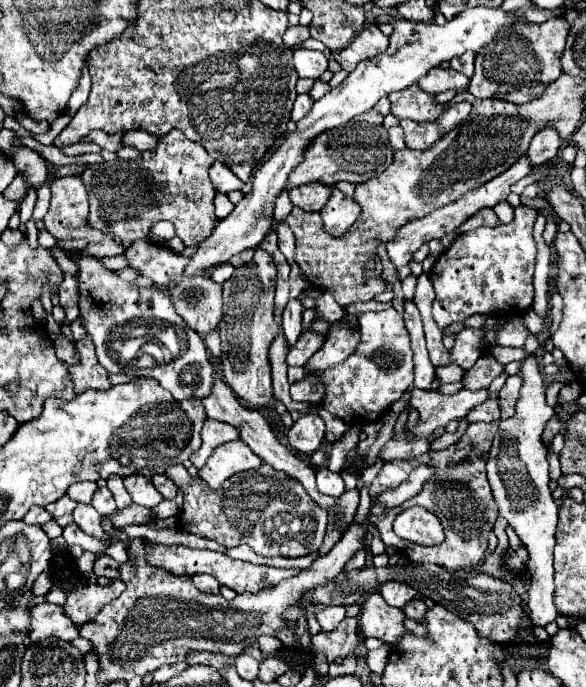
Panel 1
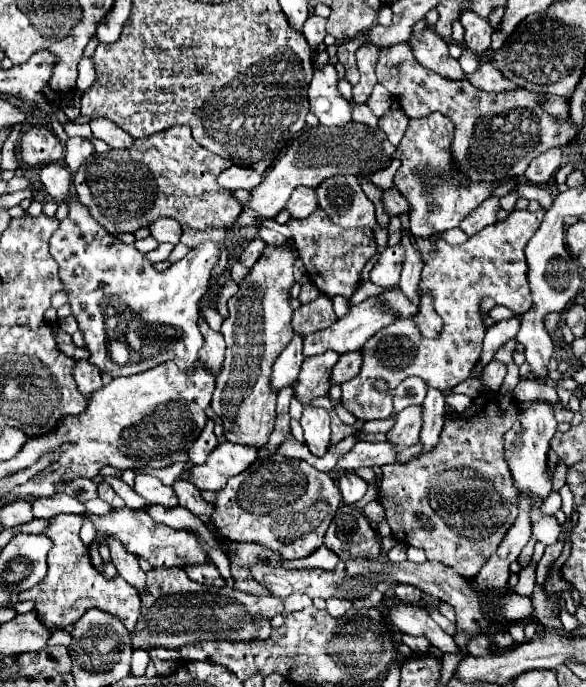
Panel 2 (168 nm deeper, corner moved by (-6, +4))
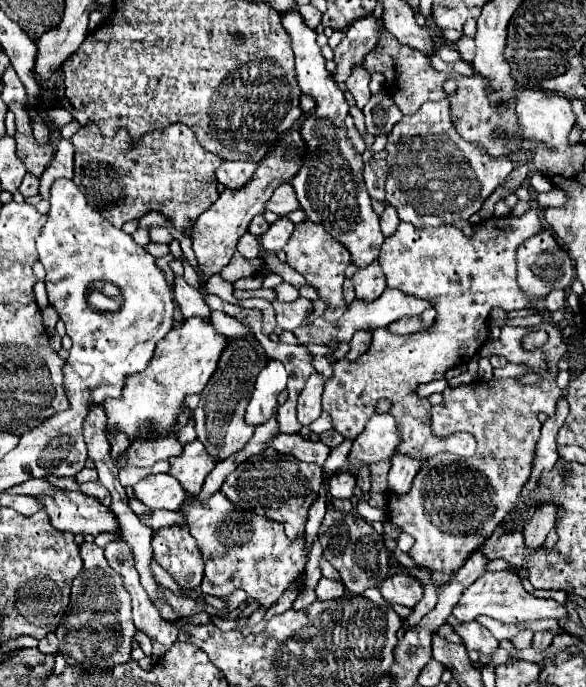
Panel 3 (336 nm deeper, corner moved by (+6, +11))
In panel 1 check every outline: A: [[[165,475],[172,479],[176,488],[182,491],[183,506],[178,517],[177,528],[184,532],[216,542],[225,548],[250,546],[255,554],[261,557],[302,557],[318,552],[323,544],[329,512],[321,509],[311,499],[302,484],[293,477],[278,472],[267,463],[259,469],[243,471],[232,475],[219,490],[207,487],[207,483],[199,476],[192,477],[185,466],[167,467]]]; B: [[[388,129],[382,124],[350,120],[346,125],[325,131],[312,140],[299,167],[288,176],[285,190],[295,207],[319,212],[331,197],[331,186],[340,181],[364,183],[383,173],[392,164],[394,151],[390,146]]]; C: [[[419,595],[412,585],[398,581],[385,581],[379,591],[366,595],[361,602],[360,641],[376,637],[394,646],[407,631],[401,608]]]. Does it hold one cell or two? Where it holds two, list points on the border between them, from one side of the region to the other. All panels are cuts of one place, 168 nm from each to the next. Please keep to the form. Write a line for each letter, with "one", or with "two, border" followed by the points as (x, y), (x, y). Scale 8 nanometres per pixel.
A: one
B: two, border (330, 186), (322, 182), (313, 181), (293, 186), (288, 190)
C: two, border (379, 591), (379, 594), (387, 603), (400, 608)

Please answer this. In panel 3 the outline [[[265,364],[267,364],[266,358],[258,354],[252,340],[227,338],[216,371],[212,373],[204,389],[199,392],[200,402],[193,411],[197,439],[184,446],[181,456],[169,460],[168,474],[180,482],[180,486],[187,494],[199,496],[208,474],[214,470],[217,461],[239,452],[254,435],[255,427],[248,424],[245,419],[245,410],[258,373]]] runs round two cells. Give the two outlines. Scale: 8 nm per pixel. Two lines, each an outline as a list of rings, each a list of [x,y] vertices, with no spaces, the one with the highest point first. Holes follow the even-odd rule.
[[[228,337],[218,359],[216,371],[212,373],[204,389],[199,392],[200,402],[193,411],[197,440],[200,440],[200,443],[207,448],[207,452],[217,458],[217,461],[239,452],[254,435],[255,427],[248,424],[245,419],[245,410],[258,373],[265,364],[267,364],[266,358],[258,354],[252,340]]]
[[[200,440],[188,442],[182,455],[169,460],[168,474],[174,477],[187,494],[199,496],[210,471],[214,470],[217,458],[207,452]]]

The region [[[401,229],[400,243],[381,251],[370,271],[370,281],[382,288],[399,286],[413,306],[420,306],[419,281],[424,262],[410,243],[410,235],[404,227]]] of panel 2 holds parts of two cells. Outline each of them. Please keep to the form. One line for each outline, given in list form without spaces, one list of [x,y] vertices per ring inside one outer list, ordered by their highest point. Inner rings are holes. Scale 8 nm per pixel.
[[[404,227],[402,229],[402,238],[399,245],[404,248],[404,261],[401,269],[401,277],[399,279],[399,289],[403,291],[405,297],[413,306],[420,306],[419,281],[424,262],[421,256],[416,253],[416,249],[410,243],[410,235],[406,233]]]
[[[398,244],[385,247],[378,261],[374,263],[374,269],[370,271],[370,281],[382,288],[398,286],[403,261],[404,248],[402,246]]]

